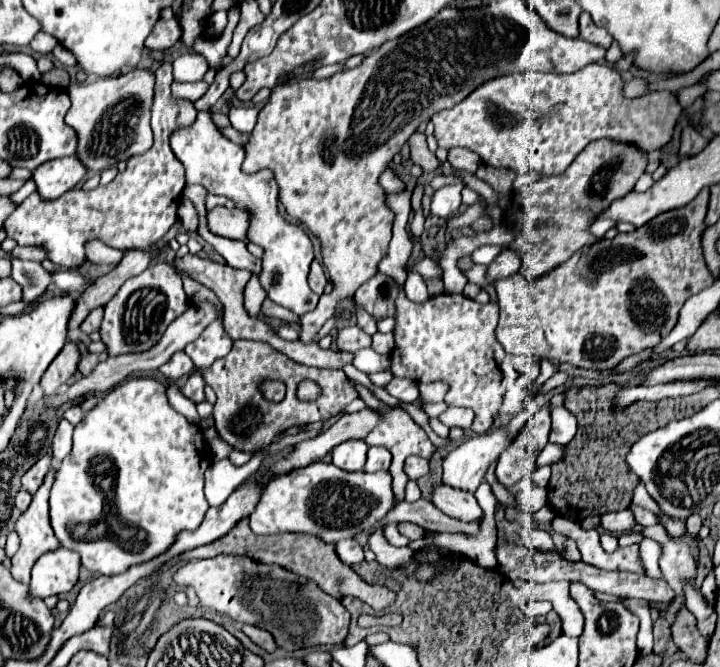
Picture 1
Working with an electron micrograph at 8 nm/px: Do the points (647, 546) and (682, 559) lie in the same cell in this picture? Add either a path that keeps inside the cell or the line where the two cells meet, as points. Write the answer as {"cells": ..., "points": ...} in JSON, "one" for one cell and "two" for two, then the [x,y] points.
{"cells":"two","points":[[642,538],[651,538],[660,544],[661,554],[658,564],[662,571],[663,579]]}

